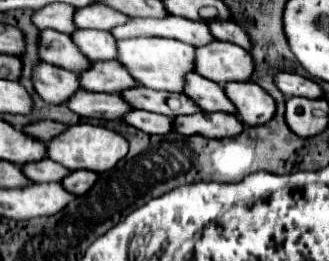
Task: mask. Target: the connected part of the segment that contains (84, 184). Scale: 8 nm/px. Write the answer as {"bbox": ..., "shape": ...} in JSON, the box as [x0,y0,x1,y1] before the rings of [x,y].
{"bbox":[62,171,98,195],"shape":[[[72,171],[70,175],[66,175],[64,179],[62,179],[62,185],[64,185],[64,189],[66,191],[70,191],[72,195],[82,195],[82,193],[86,193],[94,183],[96,183],[96,179],[98,179],[98,175],[96,173],[92,173],[92,171]]]}

